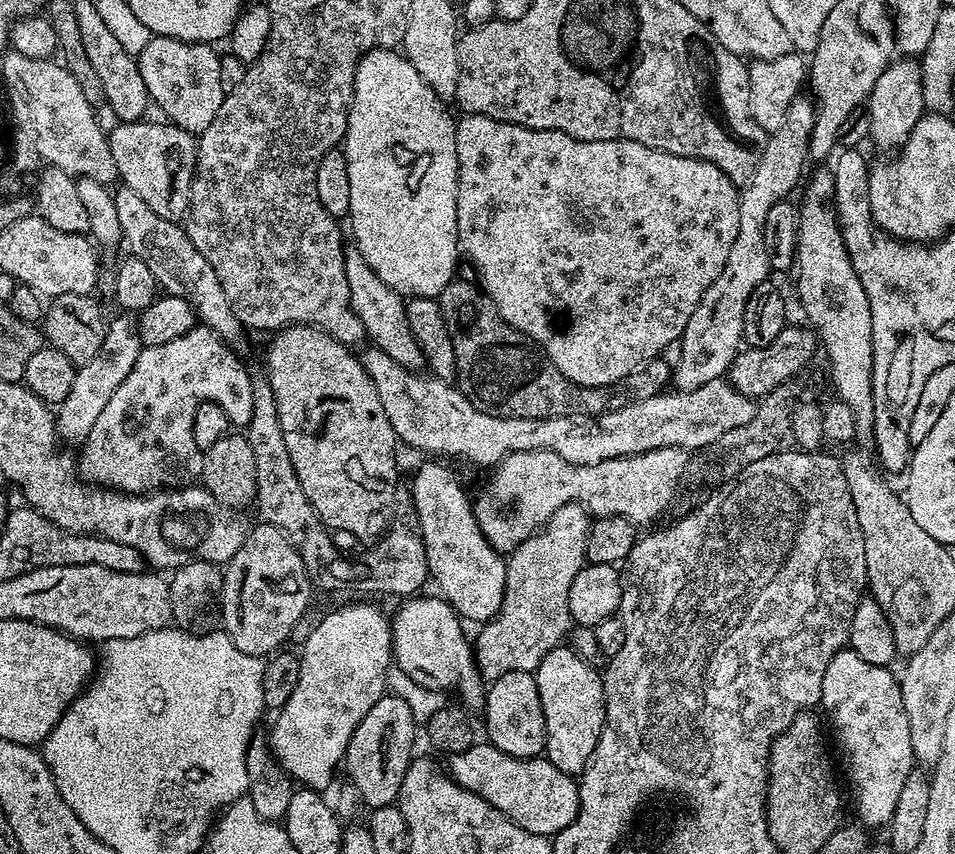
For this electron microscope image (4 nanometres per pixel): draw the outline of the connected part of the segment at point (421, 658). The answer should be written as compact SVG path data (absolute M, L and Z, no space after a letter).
M417 594L405 599L396 617L391 617L395 667L410 674L418 686L437 690L456 688L465 705L479 705L486 695L486 681L476 665L473 641L464 633L465 625L461 617L456 615L447 600L436 594L424 595Z

